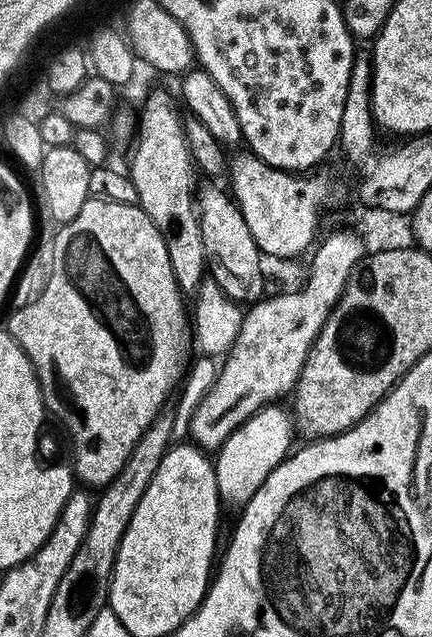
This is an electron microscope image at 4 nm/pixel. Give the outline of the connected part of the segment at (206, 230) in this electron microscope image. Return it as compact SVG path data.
M206 183L197 192L196 204L209 276L220 286L226 297L239 303L257 300L260 293L254 289L264 281L260 272L263 256L236 202L221 186Z

